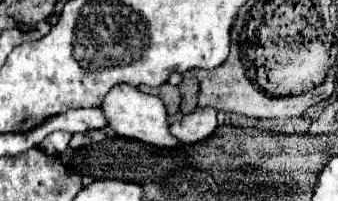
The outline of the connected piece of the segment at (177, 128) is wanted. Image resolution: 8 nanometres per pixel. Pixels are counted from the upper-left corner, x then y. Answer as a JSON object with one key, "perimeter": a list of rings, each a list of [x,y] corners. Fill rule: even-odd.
{"perimeter":[[[206,106],[206,108],[196,108],[194,112],[182,116],[174,124],[170,124],[170,134],[180,140],[182,144],[194,144],[200,142],[208,136],[212,136],[218,128],[216,122],[216,110]]]}

